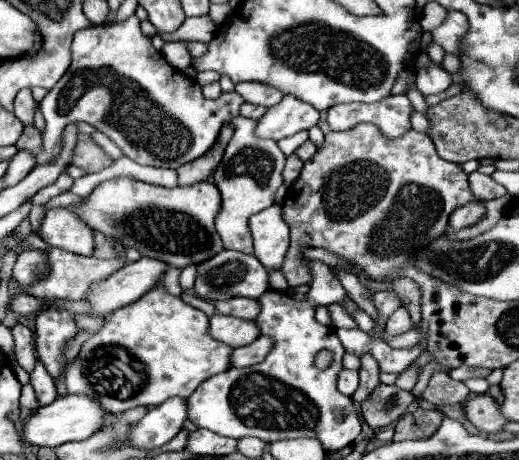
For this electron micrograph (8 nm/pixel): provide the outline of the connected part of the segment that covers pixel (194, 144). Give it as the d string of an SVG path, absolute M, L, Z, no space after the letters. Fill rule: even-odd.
M136 16L124 22L90 26L74 34L72 66L44 96L40 110L46 118L44 152L38 164L50 162L62 148L62 130L72 122L88 122L106 134L130 160L154 168L180 168L202 156L218 138L222 124L238 116L242 96L220 94L216 100L202 96L196 80L182 76L166 64L142 34Z

